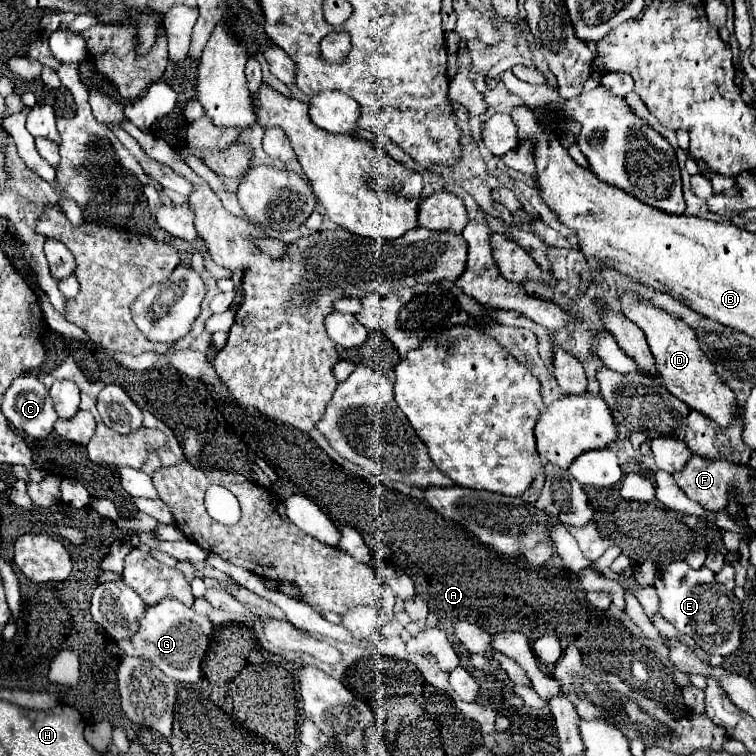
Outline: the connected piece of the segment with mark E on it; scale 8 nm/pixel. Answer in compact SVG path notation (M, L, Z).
M672 562L656 578L654 588L660 596L660 614L670 624L674 624L678 632L692 636L700 650L704 650L710 656L730 656L738 650L744 626L742 604L732 590L716 582L714 572L710 572L704 566L694 570L686 562Z

